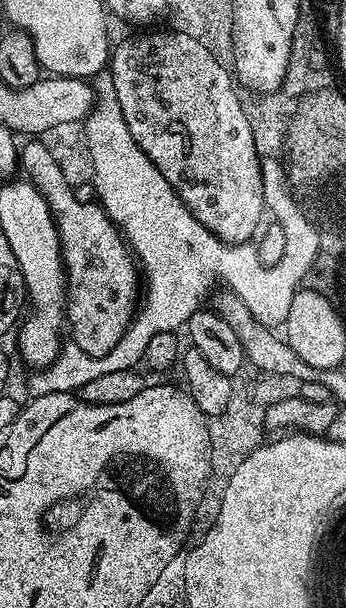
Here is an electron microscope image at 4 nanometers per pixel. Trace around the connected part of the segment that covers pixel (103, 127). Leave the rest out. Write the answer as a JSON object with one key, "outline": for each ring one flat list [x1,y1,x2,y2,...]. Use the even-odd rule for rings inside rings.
{"outline":[[103,69,93,76,92,86,94,88,94,107,84,120,84,134,86,136,86,147,92,157,94,177,93,185,98,194,98,202,106,211,106,216,122,232,139,268,141,278,144,280,144,294,140,299,140,306,135,314,134,322,116,341,116,349,112,349,104,357,93,359,88,353,78,349,73,341,63,342,56,361,52,365,35,370,30,379,31,396,47,395,57,391,68,391,71,393,81,392,82,387,89,382,96,381,97,378,104,377,105,374,116,374,129,372,137,368,137,363,141,364,146,358,146,350,152,337,156,333,168,333,169,331,178,333,185,328,186,323,203,306,202,303,209,293,210,287,218,283,218,279,223,279,225,285,234,293,244,305,251,310,252,317,262,326,271,329,278,329,283,326,288,317,288,309,292,309,292,297,303,286,305,277,310,267,306,263,301,263,294,267,293,258,280,259,271,267,265,267,260,261,257,250,249,242,235,243,233,245,225,243,223,239,218,239,196,217,186,208,184,201,174,192,172,185,164,181,164,173,152,165,150,158,132,141,132,133,128,133,128,125,124,121,124,113,120,113,120,105,116,97,116,85,112,81,109,70]]}

